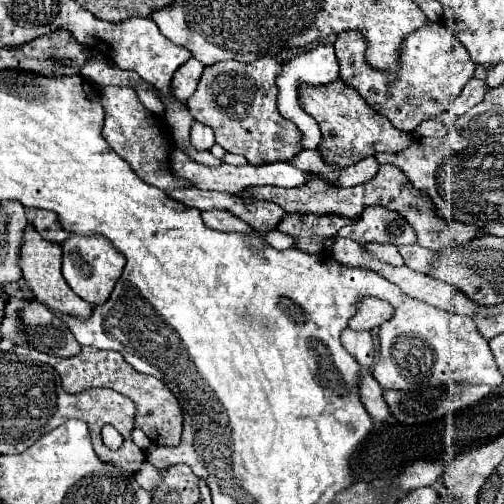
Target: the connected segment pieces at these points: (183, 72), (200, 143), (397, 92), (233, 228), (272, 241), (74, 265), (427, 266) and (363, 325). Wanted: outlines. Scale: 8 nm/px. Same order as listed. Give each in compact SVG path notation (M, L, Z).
M189 58L173 76L173 82L171 82L173 96L181 102L187 102L187 98L197 90L203 70L205 70L205 66L199 60Z
M193 122L193 126L191 126L191 144L193 144L195 150L211 150L211 146L215 144L213 130L207 128L201 122Z
M437 22L409 34L403 40L401 68L397 74L377 72L365 62L365 38L359 32L341 32L335 42L335 54L341 82L355 88L375 112L385 116L403 132L413 132L421 120L449 110L449 104L461 94L475 70L475 62L471 62L459 38Z
M211 210L211 212L203 212L203 222L219 232L243 232L243 234L251 234L251 228L241 222L237 216L225 212L225 210Z
M279 230L267 232L267 234L263 236L263 240L265 240L271 248L275 248L275 250L287 250L287 248L293 246L293 238L289 238L287 234L283 234L283 232L279 232Z
M71 234L67 242L61 244L61 248L63 248L63 278L67 280L71 290L91 306L103 304L125 268L125 258L119 252L115 252L107 238L97 234L93 236Z
M411 244L411 246L399 246L401 256L405 258L405 264L415 270L415 272L423 272L423 274L431 274L431 268L435 264L435 258L439 258L439 254L421 248L419 244Z
M359 298L359 306L355 316L349 322L349 328L353 330L371 330L375 326L381 326L391 318L395 308L381 298Z

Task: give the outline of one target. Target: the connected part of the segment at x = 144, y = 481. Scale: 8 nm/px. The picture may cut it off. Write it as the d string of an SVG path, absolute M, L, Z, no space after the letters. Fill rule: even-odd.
M143 460L143 464L141 464L141 468L135 472L135 480L145 488L145 490L155 490L155 486L159 486L159 482L161 482L161 470L159 468L155 468L149 460Z

